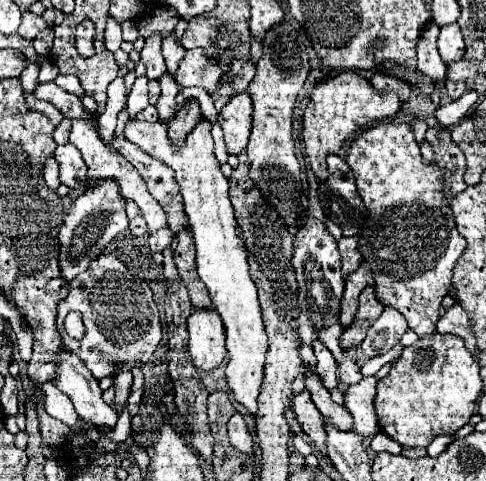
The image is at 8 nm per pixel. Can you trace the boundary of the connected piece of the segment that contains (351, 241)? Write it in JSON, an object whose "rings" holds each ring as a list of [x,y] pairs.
{"rings":[[[344,236],[344,238],[340,238],[340,256],[342,256],[342,272],[344,272],[344,276],[354,272],[362,262],[358,242],[360,242],[360,236],[354,236],[354,238]]]}

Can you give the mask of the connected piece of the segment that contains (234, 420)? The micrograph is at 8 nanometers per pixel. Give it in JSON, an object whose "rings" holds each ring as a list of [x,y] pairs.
{"rings":[[[234,414],[228,422],[228,436],[230,436],[230,442],[236,450],[244,452],[244,454],[252,454],[254,450],[254,444],[252,444],[252,436],[246,428],[246,422],[240,414]]]}

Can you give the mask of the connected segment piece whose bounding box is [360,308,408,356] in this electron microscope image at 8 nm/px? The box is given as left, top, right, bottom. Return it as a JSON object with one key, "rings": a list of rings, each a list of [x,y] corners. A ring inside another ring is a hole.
{"rings":[[[384,308],[380,318],[368,328],[364,342],[360,344],[368,356],[378,356],[400,342],[402,334],[408,330],[404,316],[396,308]]]}

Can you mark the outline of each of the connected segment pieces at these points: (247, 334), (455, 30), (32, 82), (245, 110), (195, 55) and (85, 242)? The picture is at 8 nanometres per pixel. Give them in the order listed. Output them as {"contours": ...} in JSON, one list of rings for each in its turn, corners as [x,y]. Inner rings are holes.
{"contours":[[[[206,120],[198,122],[198,126],[186,136],[184,144],[178,146],[168,137],[167,126],[155,123],[157,124],[128,121],[124,136],[136,146],[140,146],[148,156],[162,160],[174,170],[174,180],[180,186],[188,224],[196,240],[198,276],[206,284],[212,304],[216,306],[226,328],[226,348],[230,356],[226,366],[226,380],[230,390],[234,392],[234,398],[242,406],[246,406],[256,418],[258,394],[264,380],[268,336],[262,324],[258,292],[248,272],[246,254],[240,246],[240,238],[236,236],[236,220],[232,216],[234,208],[228,194],[228,178],[220,172],[220,164],[214,156],[210,124]]],[[[450,24],[440,30],[438,52],[446,64],[460,60],[460,56],[464,54],[464,40],[462,40],[462,32],[458,24]]],[[[28,60],[28,64],[24,66],[24,72],[20,74],[24,92],[32,92],[34,90],[34,86],[38,84],[38,72],[40,72],[40,68]]],[[[248,92],[232,96],[230,102],[220,110],[218,124],[224,130],[228,154],[240,154],[246,148],[250,126],[252,126],[252,98]]],[[[200,48],[186,50],[186,56],[182,58],[180,68],[176,72],[176,82],[180,86],[200,86],[212,94],[228,68],[230,64],[218,64],[206,58]]],[[[102,180],[94,190],[86,190],[82,196],[78,196],[68,216],[64,218],[64,224],[58,234],[60,240],[58,264],[64,280],[70,284],[70,280],[74,280],[76,274],[84,272],[90,266],[90,262],[96,260],[104,252],[104,248],[126,228],[128,218],[114,180]]]]}

